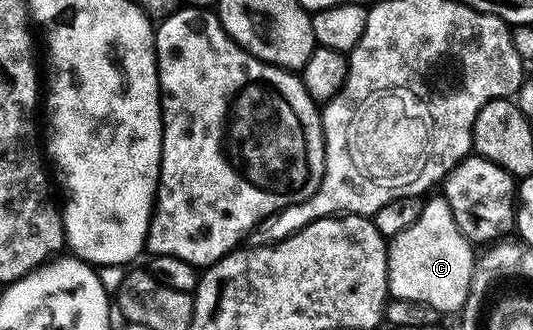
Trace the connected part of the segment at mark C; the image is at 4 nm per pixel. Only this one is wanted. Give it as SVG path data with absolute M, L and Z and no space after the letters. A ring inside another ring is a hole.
M436 198L427 200L423 205L420 217L411 226L390 237L387 249L387 286L390 295L397 300L421 302L425 306L433 306L441 314L458 313L469 294L470 278L473 274L477 255L472 241L467 239L453 218L453 210L449 210L446 200Z

